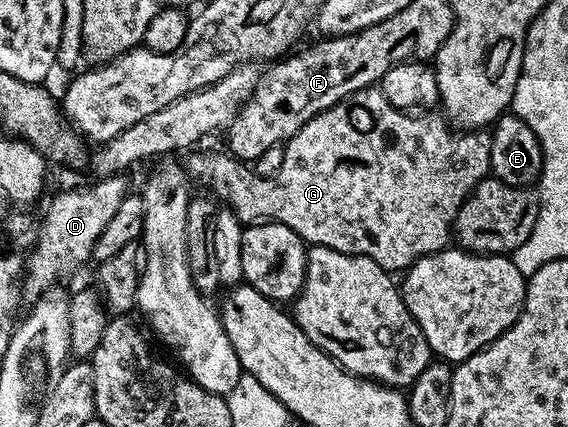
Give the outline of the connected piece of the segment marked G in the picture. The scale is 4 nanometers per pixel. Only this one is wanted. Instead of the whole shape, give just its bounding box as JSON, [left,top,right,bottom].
[186,86,492,274]

